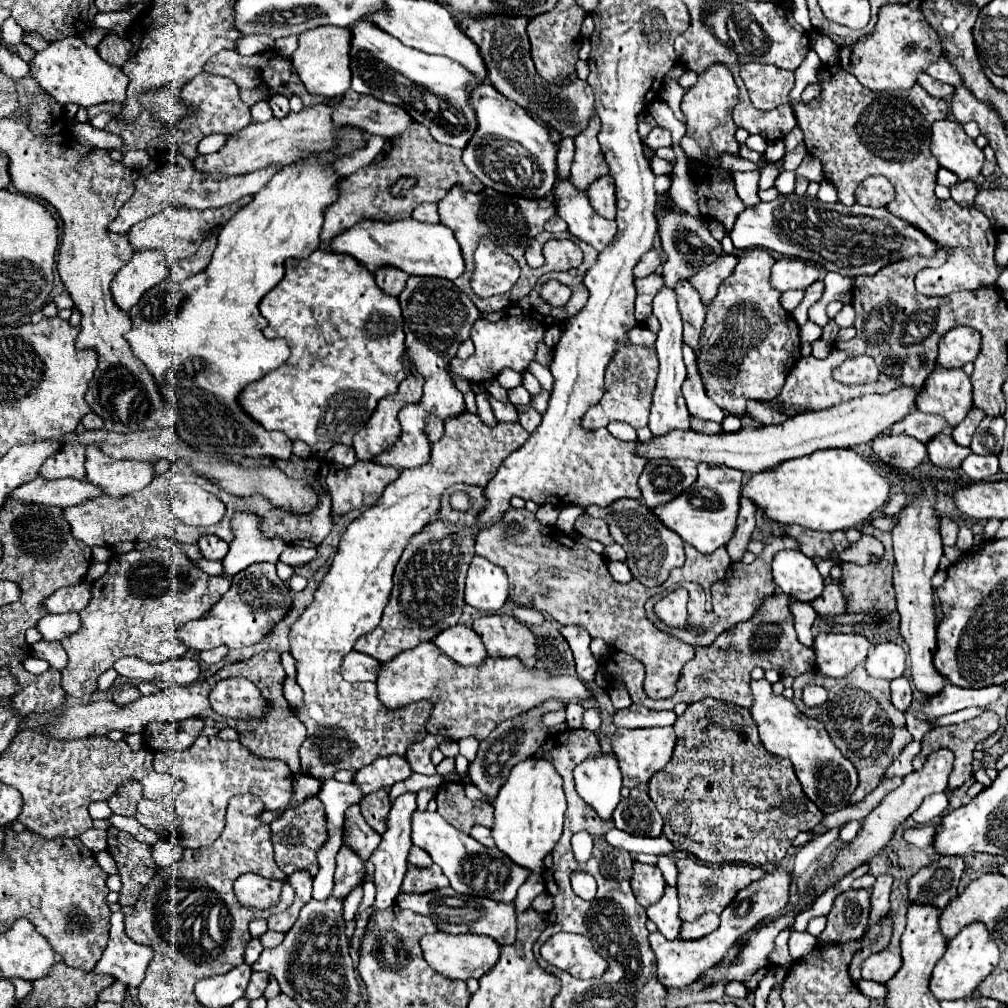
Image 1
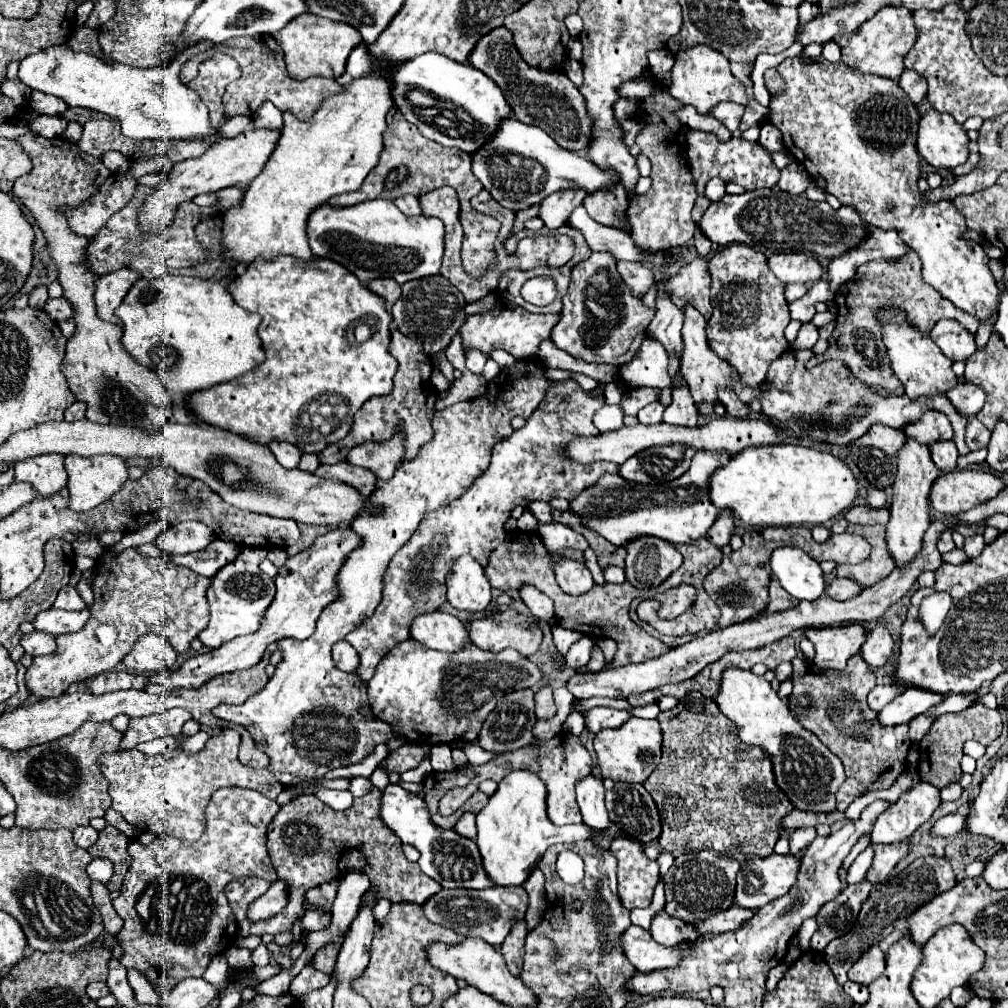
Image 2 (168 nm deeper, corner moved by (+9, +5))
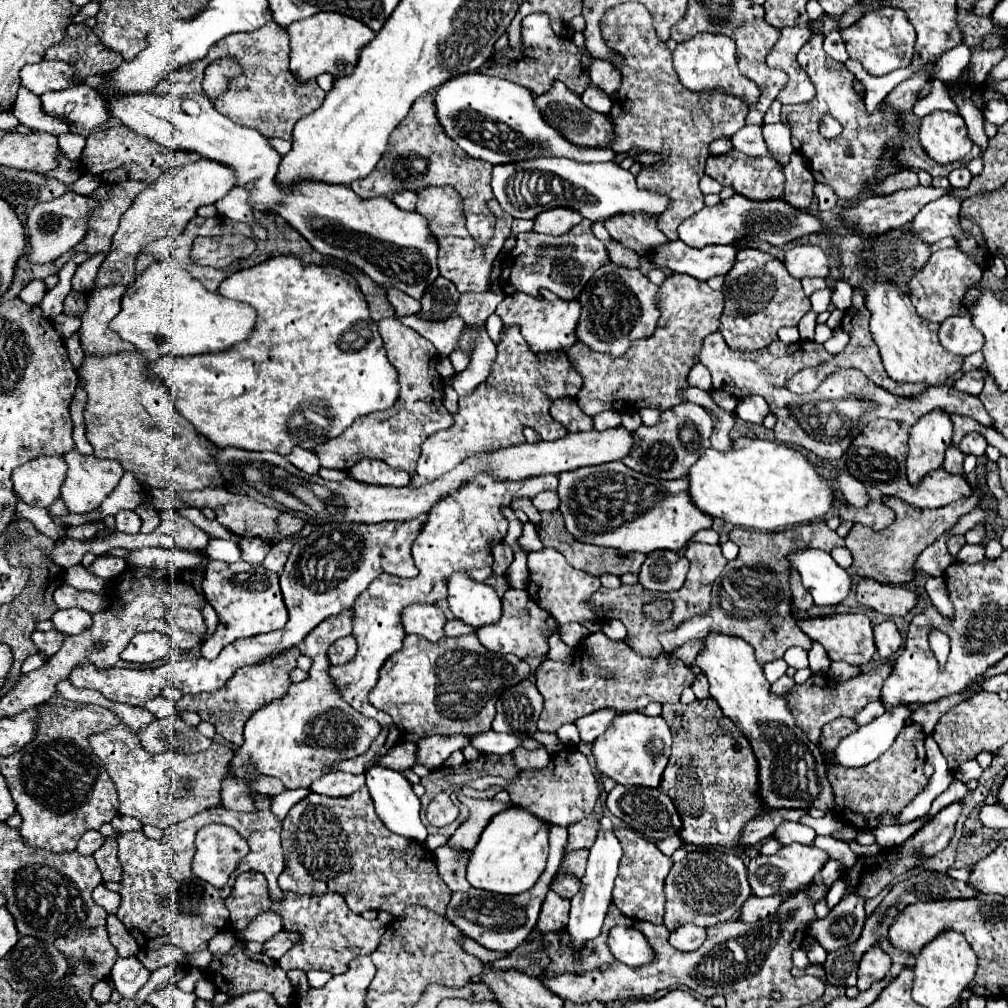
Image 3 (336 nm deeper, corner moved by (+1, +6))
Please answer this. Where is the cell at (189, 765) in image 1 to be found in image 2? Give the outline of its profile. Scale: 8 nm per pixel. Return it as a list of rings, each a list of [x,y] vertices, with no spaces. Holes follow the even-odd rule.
[[[230,727],[212,735],[198,753],[174,749],[160,755],[144,755],[138,749],[128,749],[102,755],[100,767],[110,781],[112,809],[142,831],[152,831],[156,837],[172,835],[184,841],[198,841],[202,837],[206,807],[216,789],[228,785],[248,787],[268,799],[276,799],[284,789],[272,771],[252,769],[238,761],[238,731]]]

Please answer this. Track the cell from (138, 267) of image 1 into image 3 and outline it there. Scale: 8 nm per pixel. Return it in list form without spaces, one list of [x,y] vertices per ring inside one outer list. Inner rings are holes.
[[[108,286],[104,290],[94,290],[88,296],[86,312],[80,316],[82,326],[78,330],[84,352],[94,356],[108,356],[124,350],[136,350],[136,346],[116,338],[116,334],[108,330],[108,322],[120,310],[120,298],[124,296],[124,290],[126,286]]]

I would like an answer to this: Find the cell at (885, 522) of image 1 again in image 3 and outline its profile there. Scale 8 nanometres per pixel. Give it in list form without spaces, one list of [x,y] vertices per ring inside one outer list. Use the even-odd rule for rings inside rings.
[[[870,500],[864,508],[840,504],[840,518],[850,522],[862,522],[864,526],[870,526],[872,530],[884,530],[894,522],[894,514],[884,504],[878,504],[876,500]]]

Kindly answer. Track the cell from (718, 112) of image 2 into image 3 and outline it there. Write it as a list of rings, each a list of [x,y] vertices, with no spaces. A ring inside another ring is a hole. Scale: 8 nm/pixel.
[[[624,2],[608,8],[608,14],[602,16],[600,20],[600,30],[602,38],[608,44],[608,48],[624,58],[624,64],[620,68],[622,74],[622,84],[620,88],[610,94],[612,100],[612,110],[610,110],[610,120],[614,124],[614,140],[610,142],[610,148],[616,154],[662,154],[664,148],[668,150],[668,158],[662,162],[660,168],[652,168],[652,164],[642,164],[642,170],[638,172],[636,180],[640,188],[656,190],[658,194],[668,194],[672,198],[672,210],[668,214],[662,214],[658,218],[658,228],[670,238],[676,240],[676,226],[696,214],[698,210],[704,208],[704,194],[698,188],[700,178],[704,176],[704,164],[708,158],[708,144],[718,140],[718,138],[732,138],[736,130],[740,130],[746,124],[746,114],[748,114],[748,104],[732,94],[726,94],[722,90],[708,90],[708,92],[692,92],[682,82],[676,78],[676,72],[672,68],[672,54],[666,48],[666,44],[656,36],[656,30],[652,26],[652,16],[646,10],[644,4],[640,2]]]

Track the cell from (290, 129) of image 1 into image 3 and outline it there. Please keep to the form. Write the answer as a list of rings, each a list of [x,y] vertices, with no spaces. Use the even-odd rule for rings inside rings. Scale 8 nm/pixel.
[[[190,162],[186,166],[172,168],[164,172],[156,182],[152,182],[144,192],[136,196],[132,206],[122,214],[120,218],[120,228],[112,238],[112,250],[108,252],[106,260],[98,268],[96,282],[92,290],[104,288],[104,286],[114,286],[114,284],[132,284],[136,280],[134,272],[134,260],[136,254],[148,246],[154,240],[166,238],[166,236],[180,236],[184,226],[192,216],[196,216],[196,210],[206,204],[214,204],[220,198],[228,194],[228,190],[234,188],[236,174],[228,170],[228,166],[220,166],[218,162]]]

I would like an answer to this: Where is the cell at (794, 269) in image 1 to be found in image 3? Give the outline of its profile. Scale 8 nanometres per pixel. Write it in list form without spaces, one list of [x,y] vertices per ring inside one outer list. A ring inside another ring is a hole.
[[[796,245],[786,250],[784,266],[794,278],[826,278],[828,276],[828,256],[815,245]]]

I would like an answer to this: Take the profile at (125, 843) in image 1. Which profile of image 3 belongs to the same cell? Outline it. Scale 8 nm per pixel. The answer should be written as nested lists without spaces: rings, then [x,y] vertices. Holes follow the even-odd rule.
[[[108,838],[102,848],[98,848],[92,856],[98,864],[98,870],[102,872],[102,880],[106,882],[118,882],[120,880],[120,862],[118,862],[118,854],[116,854],[116,838]]]

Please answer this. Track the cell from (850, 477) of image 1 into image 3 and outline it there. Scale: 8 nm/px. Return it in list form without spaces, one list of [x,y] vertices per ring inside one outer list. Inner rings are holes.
[[[736,438],[728,452],[718,452],[708,448],[700,460],[688,470],[688,496],[692,504],[712,518],[720,518],[740,528],[776,532],[792,524],[804,524],[826,514],[834,504],[834,494],[828,488],[828,482],[822,480],[814,468],[798,450],[792,450],[784,444],[758,438]]]

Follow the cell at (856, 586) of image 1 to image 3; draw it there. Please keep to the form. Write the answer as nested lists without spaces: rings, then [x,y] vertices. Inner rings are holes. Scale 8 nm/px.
[[[972,484],[972,496],[952,502],[948,506],[936,508],[936,510],[920,510],[920,508],[908,506],[900,498],[884,496],[884,504],[894,510],[896,522],[888,530],[880,530],[880,532],[874,532],[872,528],[868,528],[864,524],[852,526],[852,530],[844,538],[846,548],[852,552],[852,558],[854,558],[850,572],[856,576],[862,576],[862,578],[878,580],[882,584],[896,584],[898,586],[898,584],[912,582],[916,576],[914,564],[916,564],[916,558],[922,554],[922,550],[928,548],[932,542],[936,542],[938,536],[952,530],[964,514],[972,512],[980,504],[982,496],[984,496],[984,490],[980,490],[978,484]]]

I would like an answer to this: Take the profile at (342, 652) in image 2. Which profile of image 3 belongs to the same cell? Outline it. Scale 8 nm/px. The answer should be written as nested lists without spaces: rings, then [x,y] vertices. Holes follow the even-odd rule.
[[[344,636],[344,638],[336,640],[336,642],[328,648],[328,660],[330,660],[330,664],[348,662],[354,654],[356,654],[356,640],[354,640],[352,636]]]

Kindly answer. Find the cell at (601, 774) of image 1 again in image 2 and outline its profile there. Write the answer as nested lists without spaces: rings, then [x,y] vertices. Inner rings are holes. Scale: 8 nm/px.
[[[582,777],[576,783],[576,795],[578,795],[578,805],[584,817],[584,823],[592,829],[606,829],[610,825],[608,821],[608,811],[604,807],[604,795],[606,795],[606,787],[602,777]]]

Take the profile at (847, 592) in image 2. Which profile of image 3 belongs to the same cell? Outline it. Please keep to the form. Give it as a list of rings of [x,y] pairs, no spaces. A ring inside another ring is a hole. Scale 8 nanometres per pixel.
[[[866,578],[856,586],[856,600],[880,614],[902,618],[918,604],[918,594],[902,586],[888,586]]]

